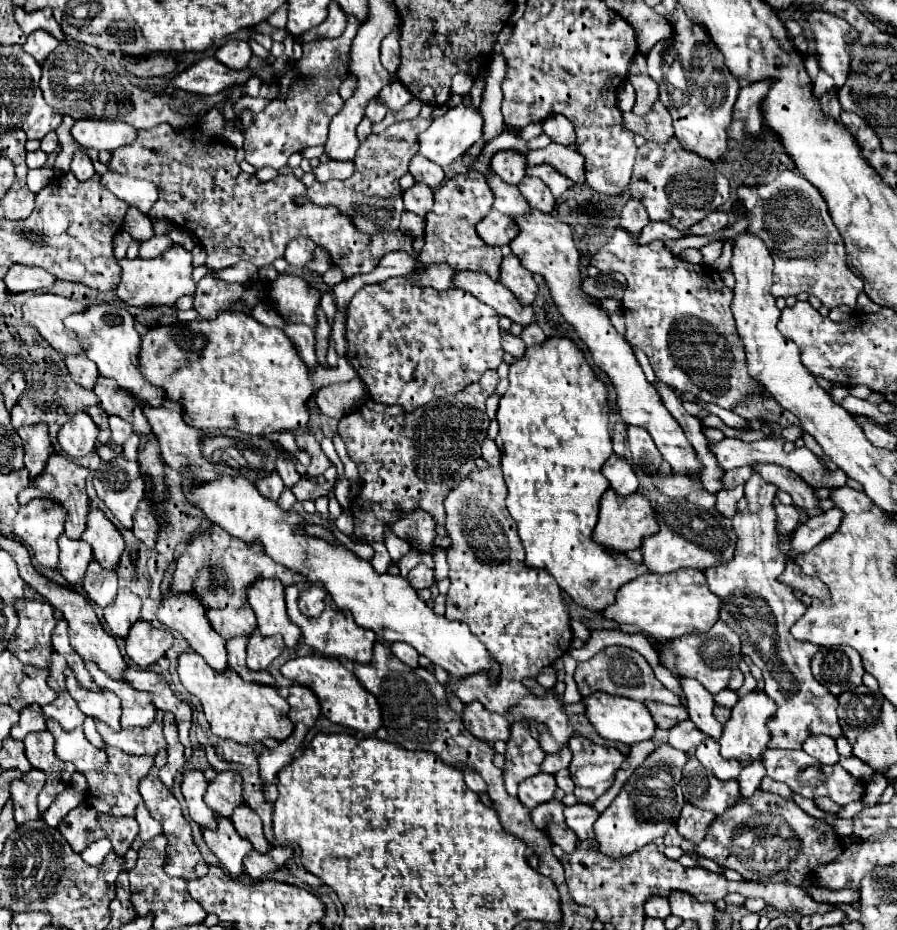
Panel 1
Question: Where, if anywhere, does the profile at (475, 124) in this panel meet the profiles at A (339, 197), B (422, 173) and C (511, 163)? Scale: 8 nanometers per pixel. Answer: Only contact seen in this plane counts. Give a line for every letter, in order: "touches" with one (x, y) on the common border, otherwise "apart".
A: touches (428, 127)
B: touches (432, 161)
C: apart

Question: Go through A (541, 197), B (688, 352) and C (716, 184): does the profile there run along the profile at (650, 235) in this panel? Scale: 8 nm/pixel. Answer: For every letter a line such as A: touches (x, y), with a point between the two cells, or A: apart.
A: apart
B: touches (648, 243)
C: touches (669, 224)

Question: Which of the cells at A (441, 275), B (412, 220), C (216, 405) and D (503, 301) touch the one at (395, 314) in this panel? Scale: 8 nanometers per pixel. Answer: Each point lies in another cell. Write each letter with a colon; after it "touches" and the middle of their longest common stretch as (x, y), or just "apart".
A: touches (429, 286)
B: apart
C: touches (351, 366)
D: touches (479, 300)

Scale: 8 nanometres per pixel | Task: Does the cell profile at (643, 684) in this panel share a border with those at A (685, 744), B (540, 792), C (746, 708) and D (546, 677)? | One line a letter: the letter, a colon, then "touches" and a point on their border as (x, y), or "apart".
A: apart
B: apart
C: apart
D: apart

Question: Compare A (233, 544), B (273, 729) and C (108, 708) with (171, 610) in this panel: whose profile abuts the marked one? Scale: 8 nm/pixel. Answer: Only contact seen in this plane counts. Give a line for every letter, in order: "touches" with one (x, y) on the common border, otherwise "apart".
A: touches (204, 610)
B: touches (206, 663)
C: apart

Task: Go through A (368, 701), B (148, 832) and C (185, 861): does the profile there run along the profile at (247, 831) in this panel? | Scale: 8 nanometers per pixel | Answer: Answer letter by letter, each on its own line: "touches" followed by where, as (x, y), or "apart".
A: apart
B: apart
C: apart

